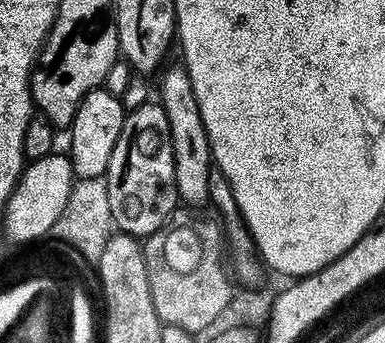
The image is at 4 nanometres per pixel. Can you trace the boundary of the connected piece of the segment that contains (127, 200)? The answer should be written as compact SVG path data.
M150 100L126 113L123 132L119 132L119 140L115 140L104 180L113 224L120 233L144 240L172 219L169 217L179 206L179 199L175 188L171 127L167 125L167 112L163 112L160 101Z

